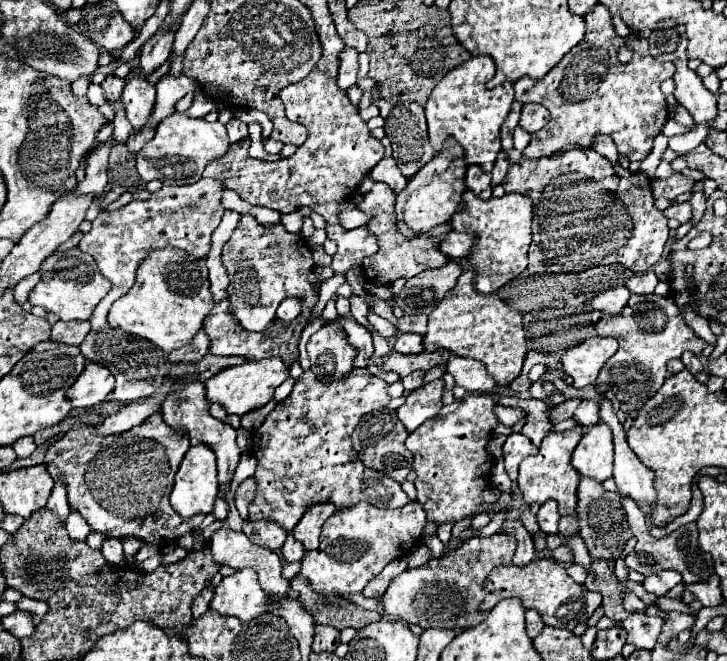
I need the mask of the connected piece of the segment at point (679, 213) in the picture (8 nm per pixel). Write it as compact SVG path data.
M684 202L684 204L672 204L668 210L664 210L664 216L666 218L676 218L676 220L680 220L682 224L686 224L686 222L690 222L690 218L692 218L692 208L690 208L690 204L688 202Z

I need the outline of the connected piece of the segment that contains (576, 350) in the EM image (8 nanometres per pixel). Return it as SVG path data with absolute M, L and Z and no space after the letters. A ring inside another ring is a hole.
M588 338L562 354L562 370L572 378L576 388L596 384L602 366L610 356L616 354L616 350L618 342L614 338Z

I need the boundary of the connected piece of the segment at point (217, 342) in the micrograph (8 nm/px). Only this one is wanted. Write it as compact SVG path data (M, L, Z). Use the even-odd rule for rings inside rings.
M222 300L222 302L218 302L214 306L212 314L208 316L208 322L204 326L204 332L210 336L210 342L212 342L210 354L214 354L214 356L244 356L246 360L262 360L266 356L280 356L286 366L292 366L294 362L298 362L298 354L300 354L298 352L300 332L304 330L306 324L308 324L308 316L298 316L290 324L284 324L284 322L280 322L276 318L266 332L252 334L252 332L246 332L242 326L238 326L236 318L232 316L230 302L228 300Z

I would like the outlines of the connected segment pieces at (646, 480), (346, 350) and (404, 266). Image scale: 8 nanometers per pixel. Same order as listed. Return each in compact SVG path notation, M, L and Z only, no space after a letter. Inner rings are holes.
M610 400L600 402L600 422L608 424L614 432L614 482L620 494L626 494L634 500L652 504L656 500L656 492L652 486L652 472L638 460L638 456L630 450L626 442L624 426L612 410Z
M338 320L330 322L330 326L322 326L308 342L308 356L312 362L312 372L316 374L318 382L334 382L334 380L346 378L352 372L354 358L358 354L358 350L354 346L350 346L348 340L344 338L344 332L334 328L334 324L338 324Z
M376 182L372 186L372 190L368 194L364 194L364 202L358 206L362 212L372 216L372 222L368 222L368 230L378 238L378 254L364 258L362 268L366 274L366 280L376 284L376 286L388 286L398 278L412 278L428 268L440 268L444 262L448 262L448 258L438 250L438 244L446 238L446 234L450 232L450 226L436 226L436 230L422 234L420 238L412 238L406 240L398 226L396 226L396 214L394 212L394 204L396 204L396 196L392 192L392 188L384 182Z

